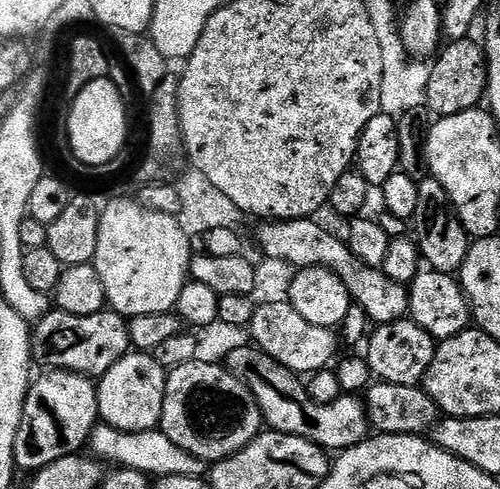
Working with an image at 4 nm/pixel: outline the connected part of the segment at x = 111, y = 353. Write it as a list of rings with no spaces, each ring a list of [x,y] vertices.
[[[103,308],[96,314],[80,316],[59,313],[58,326],[52,327],[49,332],[35,333],[35,341],[55,348],[58,352],[66,352],[68,359],[63,367],[69,371],[81,372],[93,379],[101,379],[122,356],[129,352],[132,346],[129,321],[122,313],[111,308]]]

